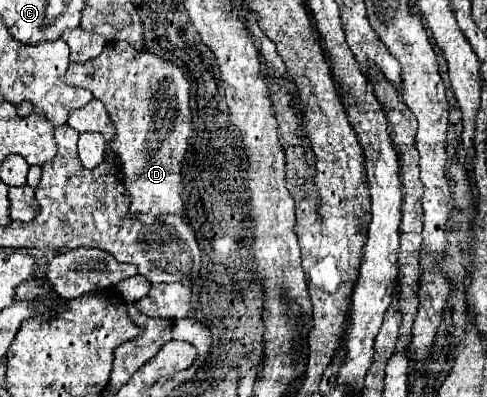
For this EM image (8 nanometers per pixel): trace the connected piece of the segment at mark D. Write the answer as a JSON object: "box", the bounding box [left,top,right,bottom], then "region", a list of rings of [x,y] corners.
{"box":[66,41,192,215],"region":[[[110,41],[104,51],[82,65],[72,63],[66,71],[66,83],[72,87],[82,87],[92,91],[94,99],[102,101],[110,121],[116,127],[116,137],[110,143],[114,155],[122,161],[124,185],[130,195],[130,213],[150,213],[150,215],[168,215],[168,213],[186,213],[186,201],[182,199],[182,175],[180,167],[188,147],[188,137],[192,135],[192,111],[190,111],[190,83],[184,71],[170,61],[158,59],[150,53],[134,51],[126,41]]]}

